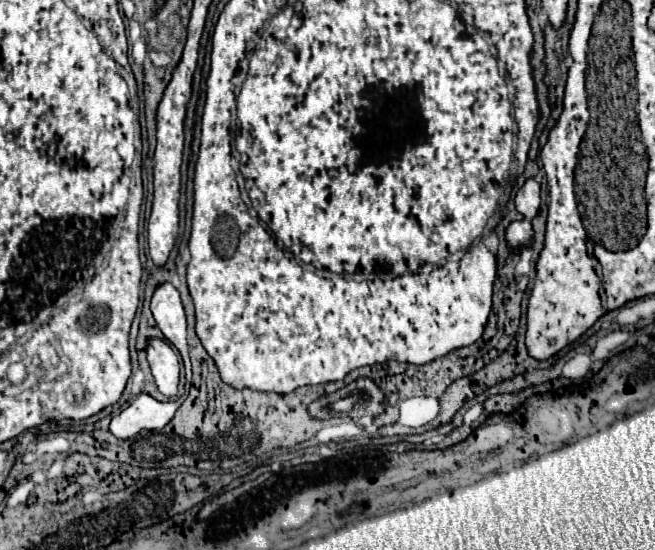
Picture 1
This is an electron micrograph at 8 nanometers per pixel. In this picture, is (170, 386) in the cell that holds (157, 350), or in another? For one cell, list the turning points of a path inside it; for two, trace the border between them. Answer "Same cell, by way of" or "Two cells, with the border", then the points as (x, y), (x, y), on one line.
Same cell, by way of (168, 365)

